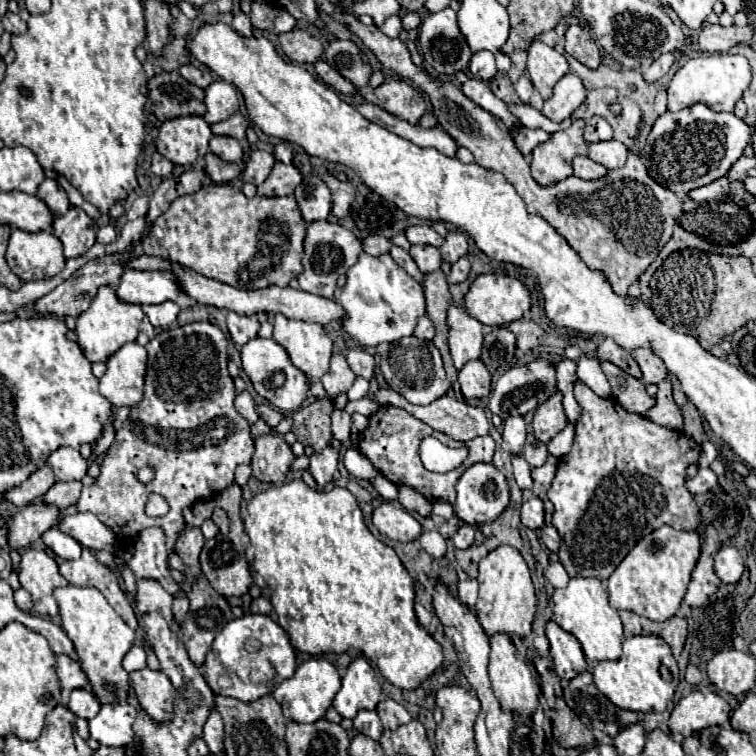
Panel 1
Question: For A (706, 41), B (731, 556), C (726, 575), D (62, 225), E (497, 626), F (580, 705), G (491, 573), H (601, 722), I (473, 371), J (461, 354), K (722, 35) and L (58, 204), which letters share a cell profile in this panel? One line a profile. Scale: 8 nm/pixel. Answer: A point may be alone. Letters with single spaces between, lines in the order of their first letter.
A K
B C
D
E G
F H
I
J
L

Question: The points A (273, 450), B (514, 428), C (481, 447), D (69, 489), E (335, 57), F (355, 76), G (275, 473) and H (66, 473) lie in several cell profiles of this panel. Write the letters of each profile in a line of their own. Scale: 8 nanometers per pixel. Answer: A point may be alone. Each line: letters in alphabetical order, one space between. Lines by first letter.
A G
B
C
D
E F
H

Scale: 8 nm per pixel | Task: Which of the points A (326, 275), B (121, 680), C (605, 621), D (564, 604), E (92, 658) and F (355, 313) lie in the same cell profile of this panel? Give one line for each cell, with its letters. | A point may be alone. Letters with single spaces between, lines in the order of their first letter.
A
B E
C D
F

